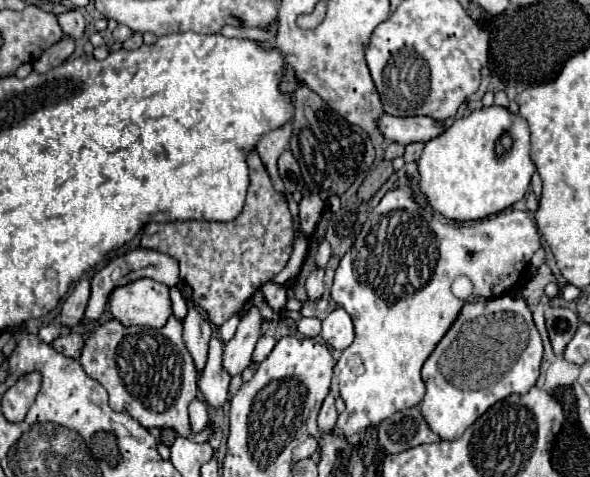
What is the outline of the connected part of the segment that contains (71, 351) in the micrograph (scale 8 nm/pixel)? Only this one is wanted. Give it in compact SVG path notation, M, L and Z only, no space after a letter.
M71 332L67 336L59 336L53 344L51 344L57 352L61 352L63 356L69 358L79 358L81 350L83 350L83 336L77 332Z

